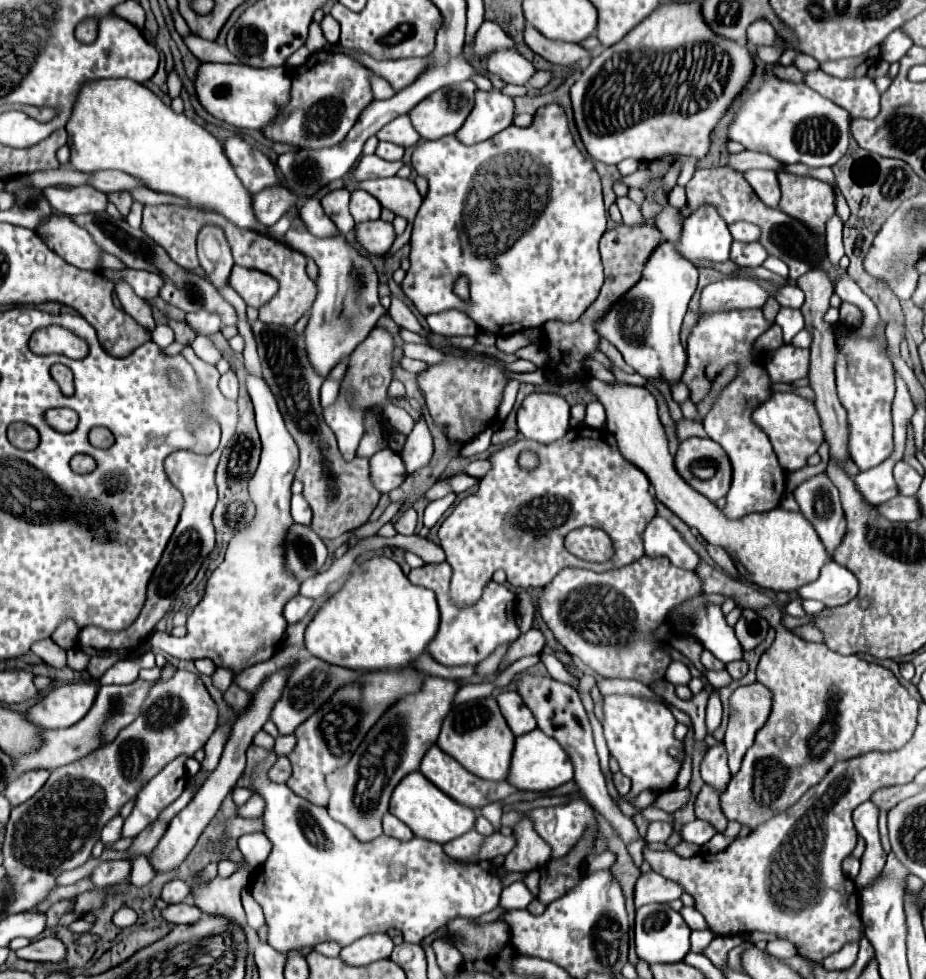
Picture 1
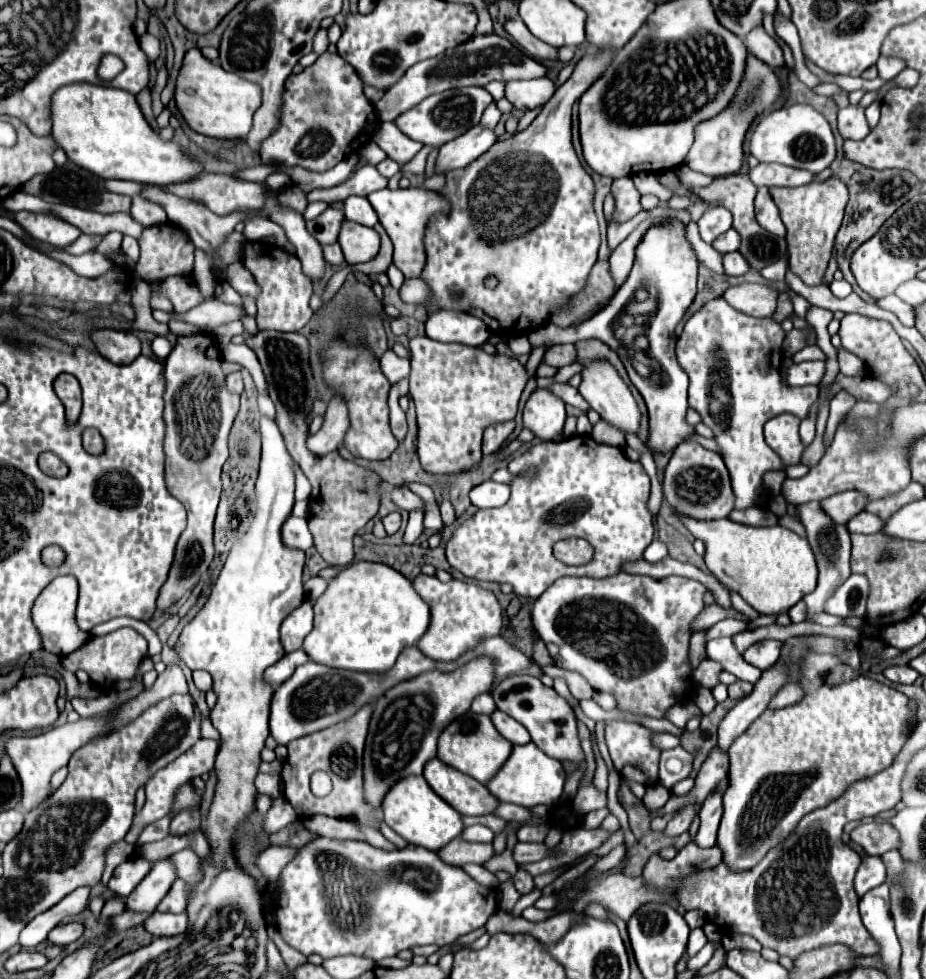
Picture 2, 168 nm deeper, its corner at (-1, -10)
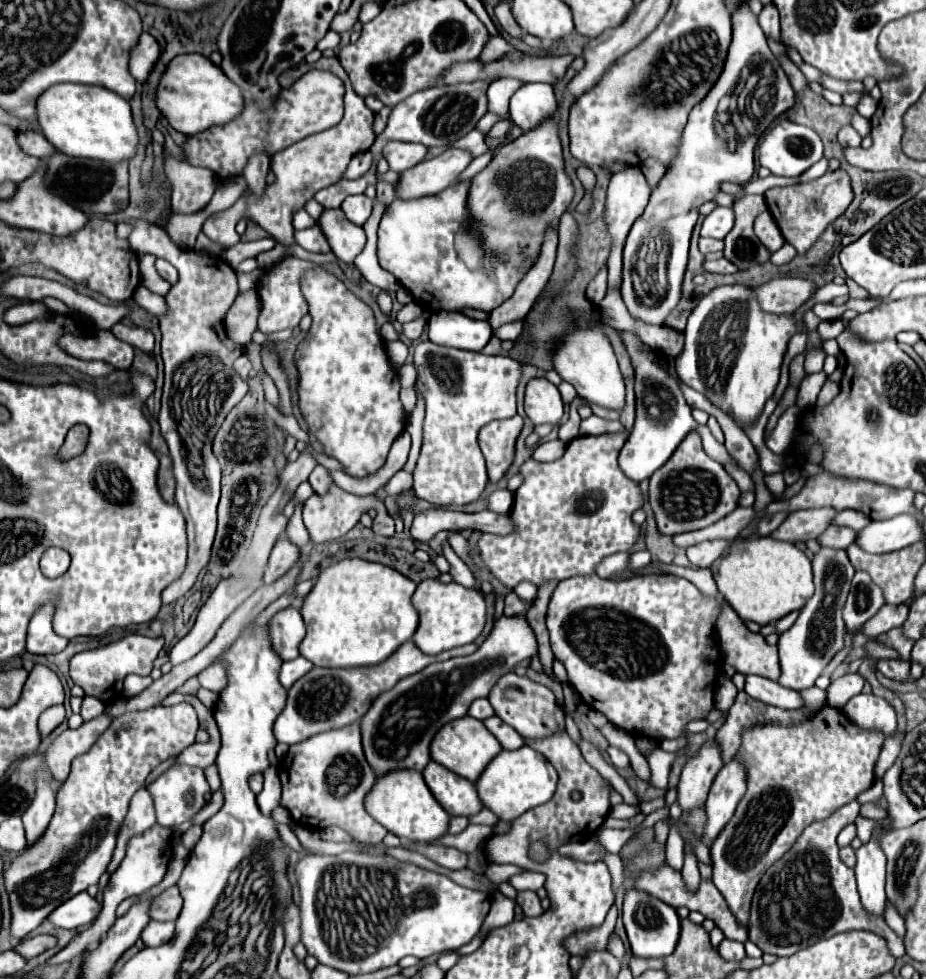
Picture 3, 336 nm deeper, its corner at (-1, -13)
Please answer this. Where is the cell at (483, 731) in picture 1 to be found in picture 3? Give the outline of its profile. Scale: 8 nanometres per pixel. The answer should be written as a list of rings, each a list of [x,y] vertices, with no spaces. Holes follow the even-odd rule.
[[[470,715],[460,717],[458,721],[446,723],[440,733],[436,733],[432,745],[430,745],[430,755],[436,763],[448,767],[450,771],[456,771],[460,777],[468,781],[476,781],[480,773],[486,769],[486,765],[502,751],[500,741],[486,729],[486,725]]]

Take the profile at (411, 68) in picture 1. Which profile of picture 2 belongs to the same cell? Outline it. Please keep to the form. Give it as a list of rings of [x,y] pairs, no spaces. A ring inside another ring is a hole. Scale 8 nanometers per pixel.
[[[496,34],[472,36],[468,42],[452,50],[446,50],[444,54],[432,60],[424,60],[408,68],[402,80],[386,90],[386,100],[376,102],[374,106],[378,110],[378,118],[386,122],[386,120],[396,120],[402,112],[410,110],[412,106],[416,106],[420,100],[424,100],[430,94],[438,94],[438,92],[458,88],[458,86],[486,86],[492,80],[502,80],[502,82],[530,80],[530,78],[540,78],[544,74],[546,74],[544,64],[536,62],[534,58],[528,58],[506,38],[500,38]]]

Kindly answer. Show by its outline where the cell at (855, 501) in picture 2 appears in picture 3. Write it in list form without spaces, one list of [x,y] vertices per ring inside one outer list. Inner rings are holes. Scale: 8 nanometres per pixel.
[[[834,507],[794,511],[770,537],[780,539],[780,541],[790,541],[790,543],[816,539],[830,527],[830,523],[836,515],[838,515],[838,511]]]

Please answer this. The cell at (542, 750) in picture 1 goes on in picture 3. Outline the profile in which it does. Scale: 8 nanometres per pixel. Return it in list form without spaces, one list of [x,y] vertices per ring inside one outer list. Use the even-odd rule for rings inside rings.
[[[524,745],[516,751],[500,751],[500,757],[494,757],[488,763],[488,769],[480,775],[476,789],[482,799],[482,803],[498,815],[502,821],[514,821],[528,809],[534,809],[546,801],[552,799],[558,783],[558,773],[552,767],[552,763],[538,753],[536,749]]]

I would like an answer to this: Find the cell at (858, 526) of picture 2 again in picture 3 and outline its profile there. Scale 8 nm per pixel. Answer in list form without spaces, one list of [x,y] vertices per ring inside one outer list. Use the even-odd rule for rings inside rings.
[[[830,525],[826,529],[824,535],[818,537],[820,545],[828,545],[834,549],[846,549],[850,543],[854,543],[858,537],[858,531],[852,527],[838,527],[838,525]]]

